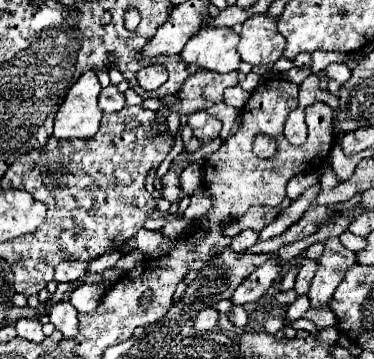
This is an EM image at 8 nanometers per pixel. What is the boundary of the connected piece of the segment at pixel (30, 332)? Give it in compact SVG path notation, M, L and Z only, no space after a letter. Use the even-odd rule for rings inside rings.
M20 318L16 322L16 330L20 338L26 338L30 342L42 342L44 334L42 334L42 322L40 320L30 320L30 318Z

